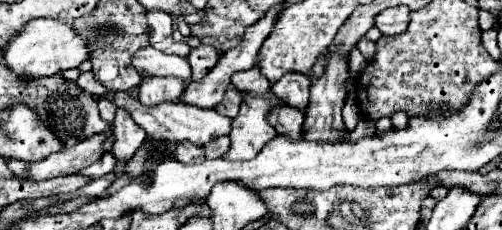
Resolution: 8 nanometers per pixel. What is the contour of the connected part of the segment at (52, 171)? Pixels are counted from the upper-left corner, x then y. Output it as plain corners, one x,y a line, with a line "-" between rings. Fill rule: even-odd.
100,134
100,138
86,138
84,142
78,142
72,148
64,148
56,154
50,154
42,162
32,162
30,176
26,176
26,180
40,182
40,180
72,174
74,170
82,170
94,164
106,154
102,150
102,138
106,138
106,134

